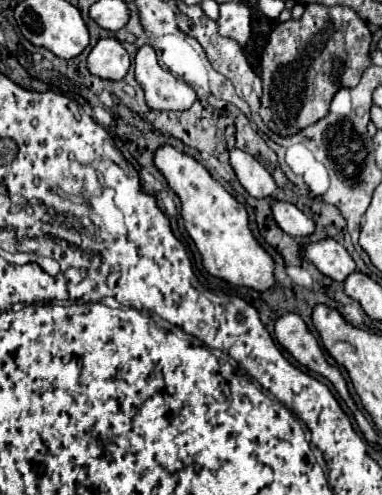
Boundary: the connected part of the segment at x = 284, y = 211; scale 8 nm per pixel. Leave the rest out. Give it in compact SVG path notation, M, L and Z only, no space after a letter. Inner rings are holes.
M274 202L272 204L272 214L278 222L278 226L290 234L290 236L310 236L316 230L314 218L298 210L294 204L288 202Z

